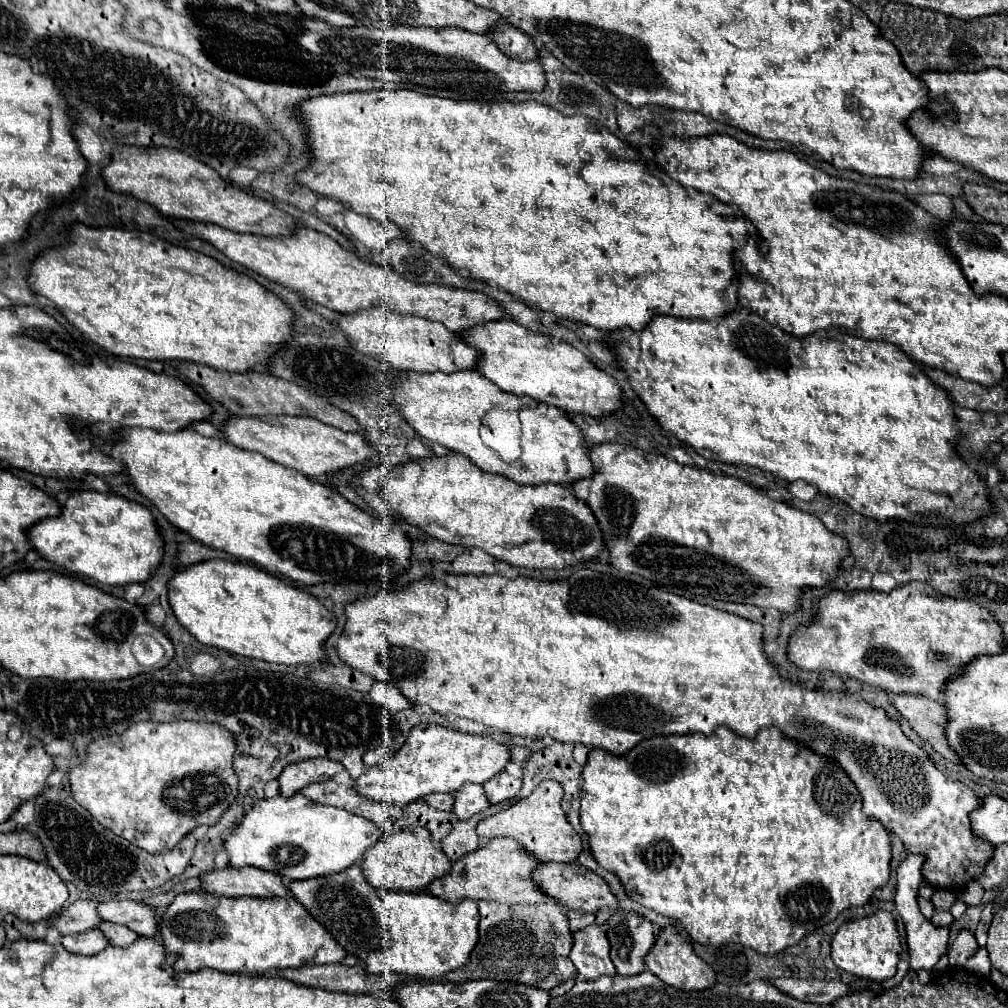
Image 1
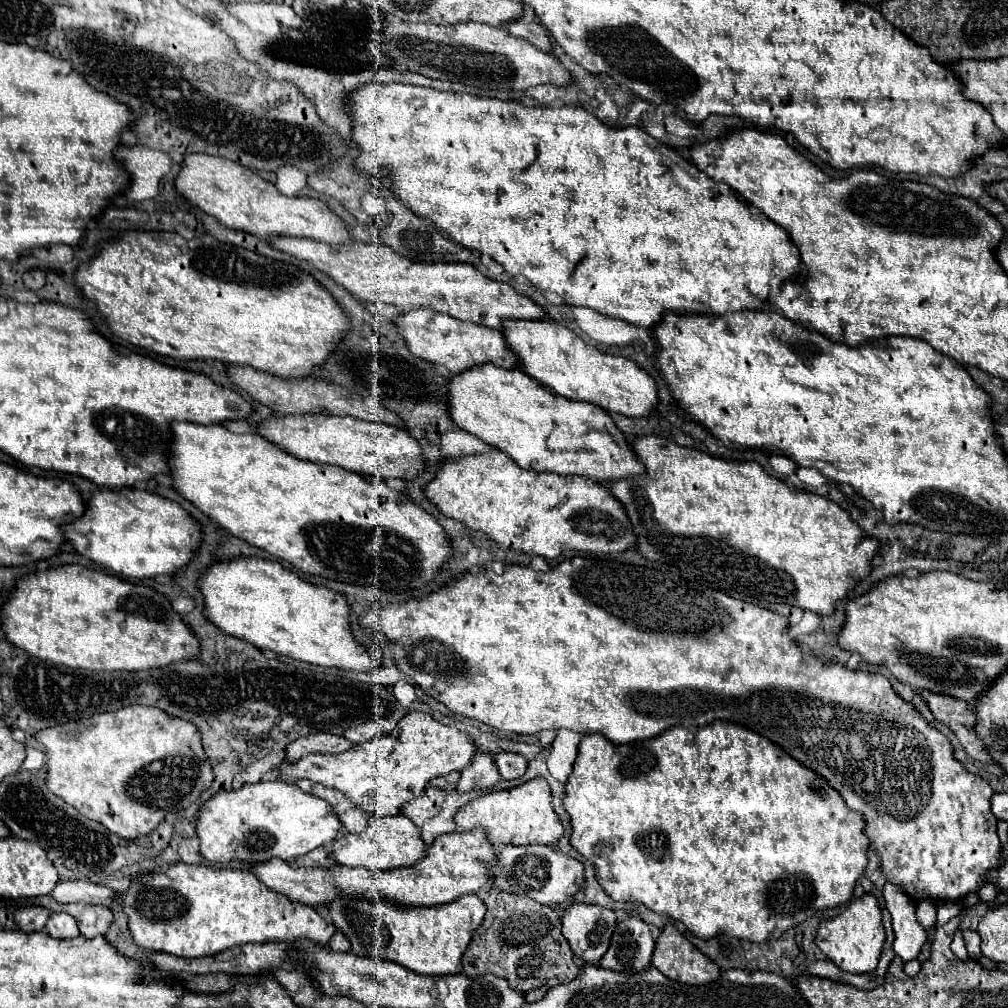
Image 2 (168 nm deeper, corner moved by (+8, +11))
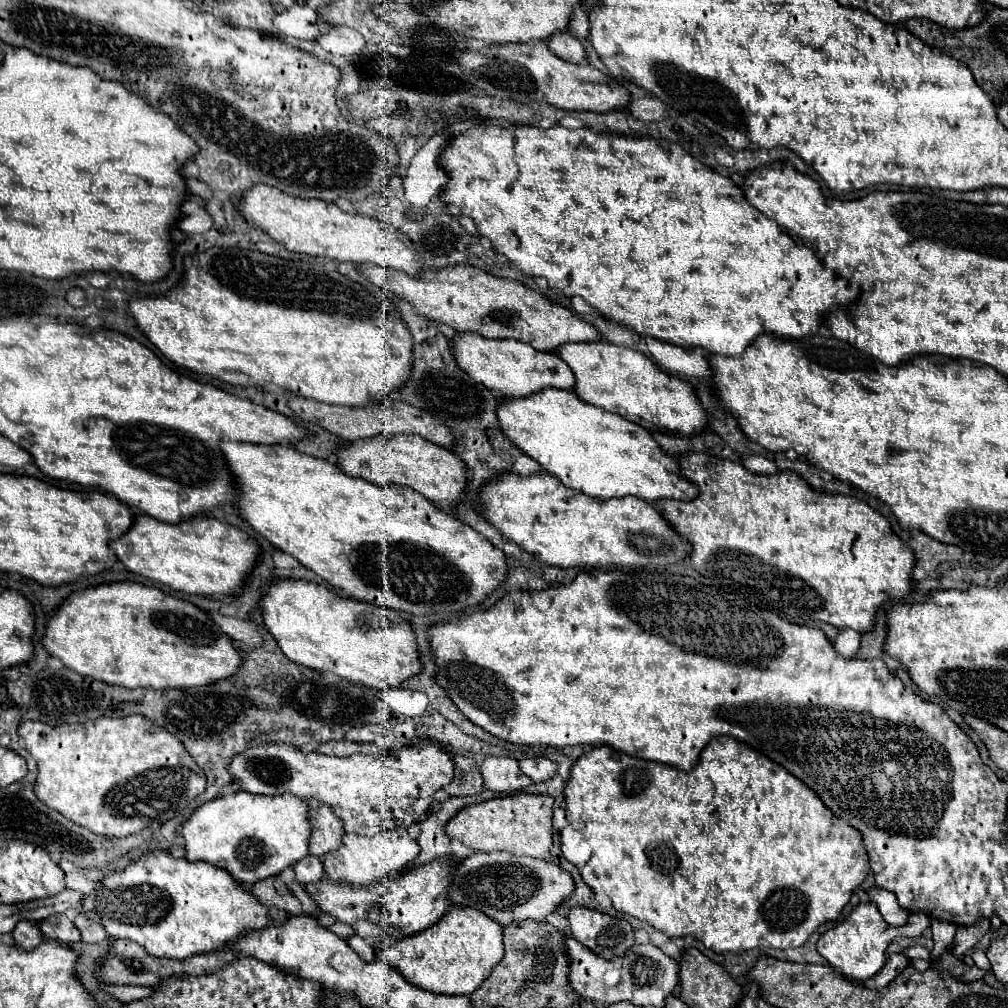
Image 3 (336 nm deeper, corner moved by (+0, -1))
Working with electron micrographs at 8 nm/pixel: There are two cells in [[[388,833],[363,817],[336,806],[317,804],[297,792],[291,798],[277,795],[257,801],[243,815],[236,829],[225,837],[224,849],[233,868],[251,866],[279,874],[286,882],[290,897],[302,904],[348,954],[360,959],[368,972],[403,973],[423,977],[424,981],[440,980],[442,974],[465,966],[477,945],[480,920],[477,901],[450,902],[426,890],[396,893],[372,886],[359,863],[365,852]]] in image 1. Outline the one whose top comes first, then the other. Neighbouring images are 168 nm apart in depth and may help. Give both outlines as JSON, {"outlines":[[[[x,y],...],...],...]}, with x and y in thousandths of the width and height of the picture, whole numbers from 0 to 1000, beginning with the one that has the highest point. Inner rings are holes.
{"outlines":[[[[295,786],[289,792],[279,789],[267,793],[260,793],[241,809],[234,822],[222,832],[222,842],[226,845],[228,859],[243,861],[249,859],[257,863],[264,863],[277,867],[283,875],[303,873],[335,867],[344,860],[355,858],[362,845],[374,835],[377,835],[386,825],[363,814],[360,811],[344,806],[333,800],[314,798]]],[[[356,857],[335,867],[286,874],[284,881],[288,890],[300,897],[307,908],[319,917],[345,946],[357,951],[368,965],[400,965],[420,969],[421,973],[437,972],[438,966],[461,958],[466,944],[473,938],[476,909],[472,893],[446,895],[423,883],[415,886],[385,885],[369,879]]]]}

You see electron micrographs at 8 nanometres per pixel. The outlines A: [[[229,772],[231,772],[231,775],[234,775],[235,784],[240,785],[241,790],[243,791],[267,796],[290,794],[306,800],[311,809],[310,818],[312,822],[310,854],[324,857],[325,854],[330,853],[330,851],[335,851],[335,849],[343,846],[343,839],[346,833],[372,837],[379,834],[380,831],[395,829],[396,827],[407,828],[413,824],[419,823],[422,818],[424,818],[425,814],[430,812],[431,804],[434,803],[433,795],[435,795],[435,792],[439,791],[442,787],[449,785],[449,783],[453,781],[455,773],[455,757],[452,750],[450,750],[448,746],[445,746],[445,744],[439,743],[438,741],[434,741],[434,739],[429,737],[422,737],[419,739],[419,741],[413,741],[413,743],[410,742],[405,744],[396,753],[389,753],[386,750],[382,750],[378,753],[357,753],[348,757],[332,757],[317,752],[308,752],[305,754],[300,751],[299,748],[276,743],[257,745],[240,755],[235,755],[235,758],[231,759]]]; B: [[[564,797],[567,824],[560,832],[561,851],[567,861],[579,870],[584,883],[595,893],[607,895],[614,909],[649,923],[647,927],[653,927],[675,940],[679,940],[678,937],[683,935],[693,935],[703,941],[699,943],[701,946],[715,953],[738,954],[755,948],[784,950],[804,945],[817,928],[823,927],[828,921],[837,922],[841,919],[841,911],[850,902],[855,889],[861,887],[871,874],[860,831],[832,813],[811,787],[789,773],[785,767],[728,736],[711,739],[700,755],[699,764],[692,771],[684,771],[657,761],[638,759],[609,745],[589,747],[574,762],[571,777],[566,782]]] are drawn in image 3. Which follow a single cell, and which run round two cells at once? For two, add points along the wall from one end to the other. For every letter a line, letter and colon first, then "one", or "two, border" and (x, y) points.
A: two, border (306, 800), (313, 797), (328, 804), (342, 820), (346, 832)
B: one

